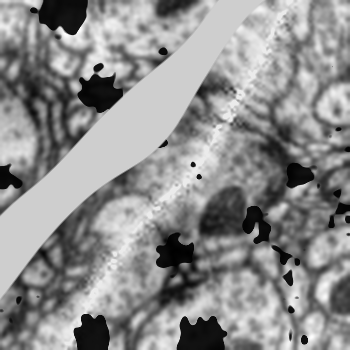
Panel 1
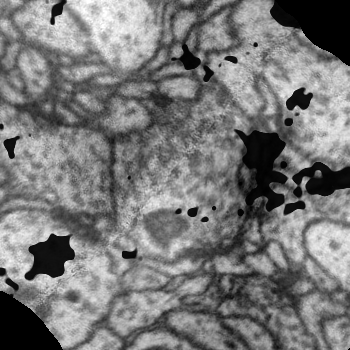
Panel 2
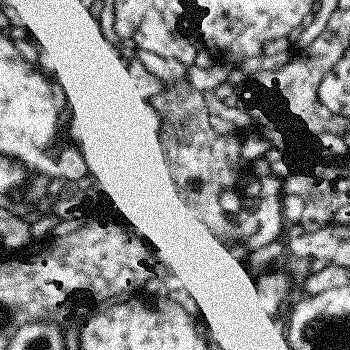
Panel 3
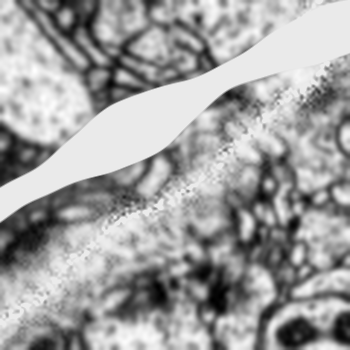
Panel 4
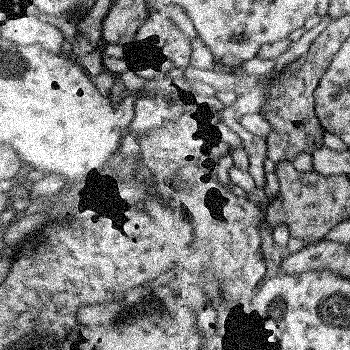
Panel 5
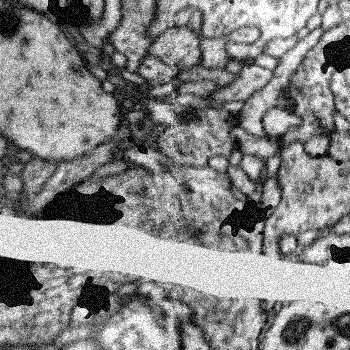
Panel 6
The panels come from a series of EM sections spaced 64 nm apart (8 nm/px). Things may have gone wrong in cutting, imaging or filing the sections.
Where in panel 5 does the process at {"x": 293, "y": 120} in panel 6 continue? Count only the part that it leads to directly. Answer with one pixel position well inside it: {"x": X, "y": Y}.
{"x": 257, "y": 124}

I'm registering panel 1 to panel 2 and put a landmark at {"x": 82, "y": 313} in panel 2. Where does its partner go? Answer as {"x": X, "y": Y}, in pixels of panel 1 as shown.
{"x": 268, "y": 326}

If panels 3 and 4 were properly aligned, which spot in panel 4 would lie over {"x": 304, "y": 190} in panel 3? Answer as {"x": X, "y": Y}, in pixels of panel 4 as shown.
{"x": 310, "y": 234}

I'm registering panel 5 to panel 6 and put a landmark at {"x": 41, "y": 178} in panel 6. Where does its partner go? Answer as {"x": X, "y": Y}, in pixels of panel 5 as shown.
{"x": 42, "y": 200}

